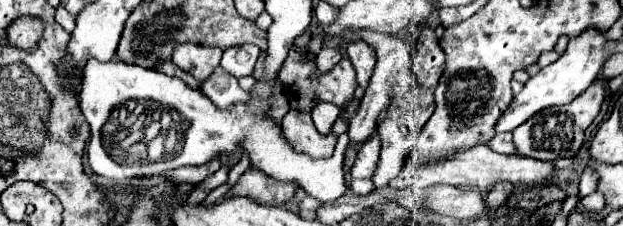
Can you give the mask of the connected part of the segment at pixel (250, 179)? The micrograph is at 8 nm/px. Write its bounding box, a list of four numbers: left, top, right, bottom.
[224,166,298,206]

